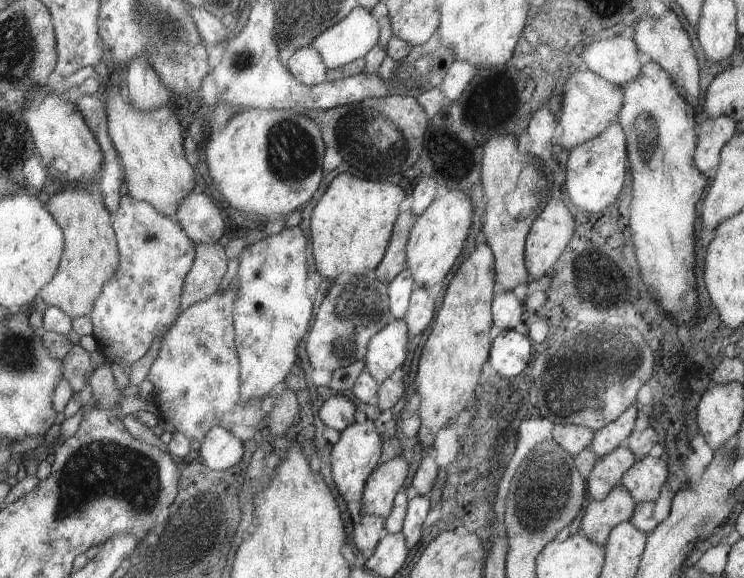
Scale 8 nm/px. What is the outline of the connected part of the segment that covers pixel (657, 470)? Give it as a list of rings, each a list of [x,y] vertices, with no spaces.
[[[645,456],[625,472],[625,476],[621,478],[621,486],[625,486],[633,500],[641,504],[645,500],[657,500],[665,476],[669,476],[669,468],[665,468],[661,460]]]

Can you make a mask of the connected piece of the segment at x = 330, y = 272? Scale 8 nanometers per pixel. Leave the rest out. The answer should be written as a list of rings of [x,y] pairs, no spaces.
[[[339,174],[311,216],[311,242],[315,242],[313,254],[317,272],[333,280],[341,272],[349,272],[353,276],[373,276],[373,272],[385,260],[401,216],[399,206],[403,200],[407,200],[407,192],[401,186]]]

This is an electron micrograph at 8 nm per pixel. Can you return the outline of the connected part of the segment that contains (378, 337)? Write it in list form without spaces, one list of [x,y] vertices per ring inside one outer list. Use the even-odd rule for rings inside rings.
[[[393,320],[387,328],[373,336],[367,354],[367,372],[377,378],[377,382],[387,382],[389,376],[405,364],[411,334],[407,320]]]

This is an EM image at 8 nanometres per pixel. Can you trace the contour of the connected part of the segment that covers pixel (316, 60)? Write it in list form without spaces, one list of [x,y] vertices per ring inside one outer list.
[[[313,44],[297,50],[287,66],[297,74],[301,82],[309,86],[317,86],[329,80],[329,66],[325,62],[325,56]]]

